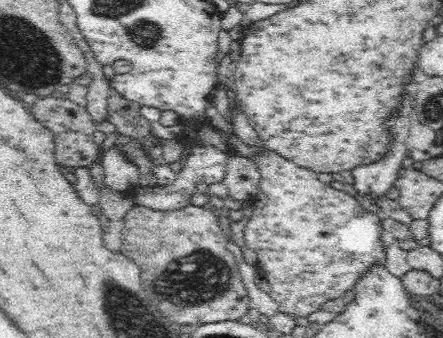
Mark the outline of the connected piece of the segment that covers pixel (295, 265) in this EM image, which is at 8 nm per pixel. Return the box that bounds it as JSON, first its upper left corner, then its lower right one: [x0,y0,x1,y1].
[244,151,387,317]

